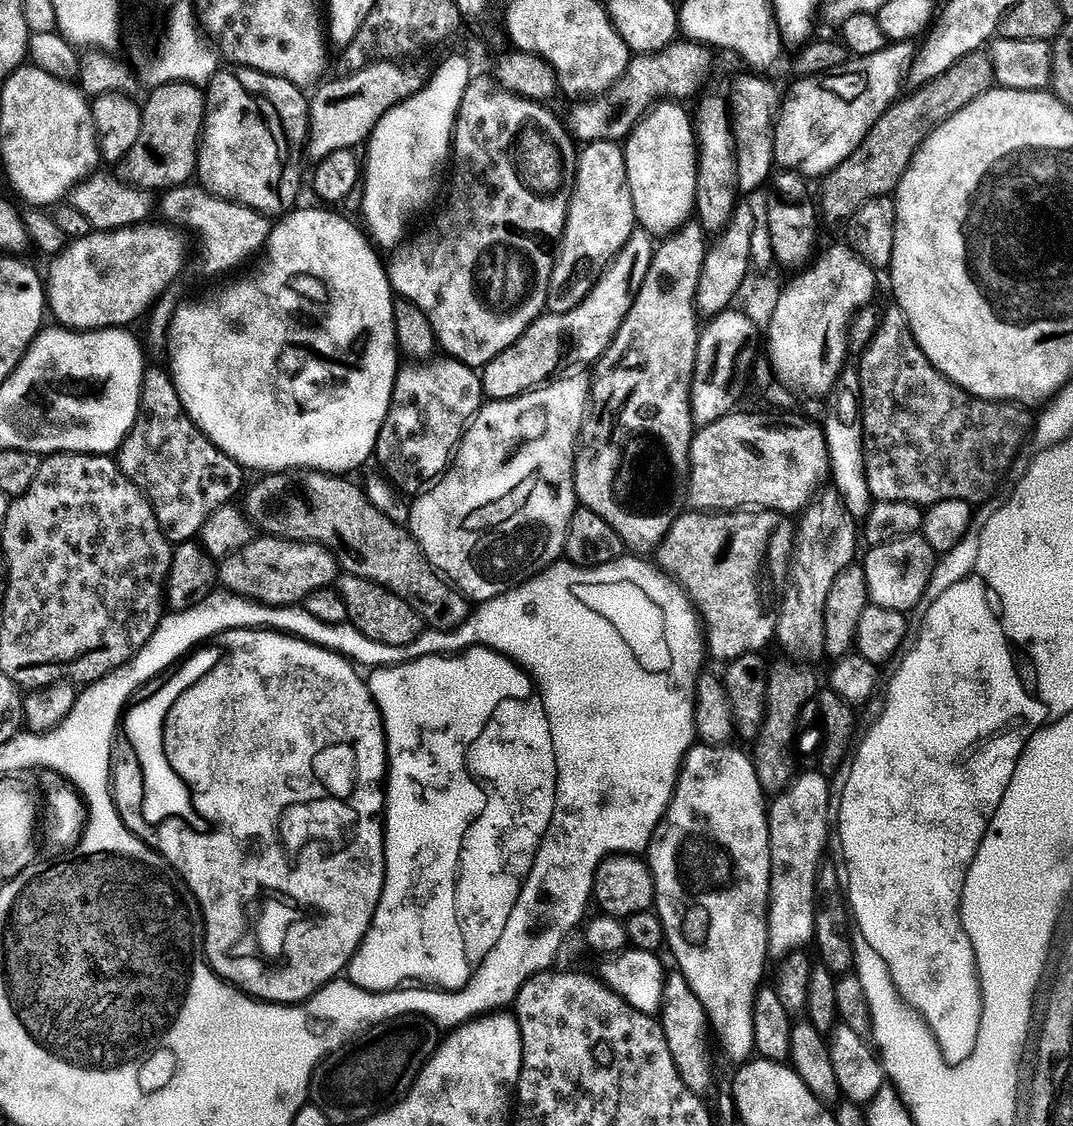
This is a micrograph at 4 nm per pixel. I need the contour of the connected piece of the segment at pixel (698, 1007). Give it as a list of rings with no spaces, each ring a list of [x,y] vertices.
[[[683,974],[669,975],[664,981],[664,1003],[658,1019],[664,1028],[670,1054],[674,1054],[674,1066],[682,1074],[691,1092],[704,1094],[712,1082],[712,1056],[708,1053],[708,1023],[710,1017],[702,1002],[694,994]]]

